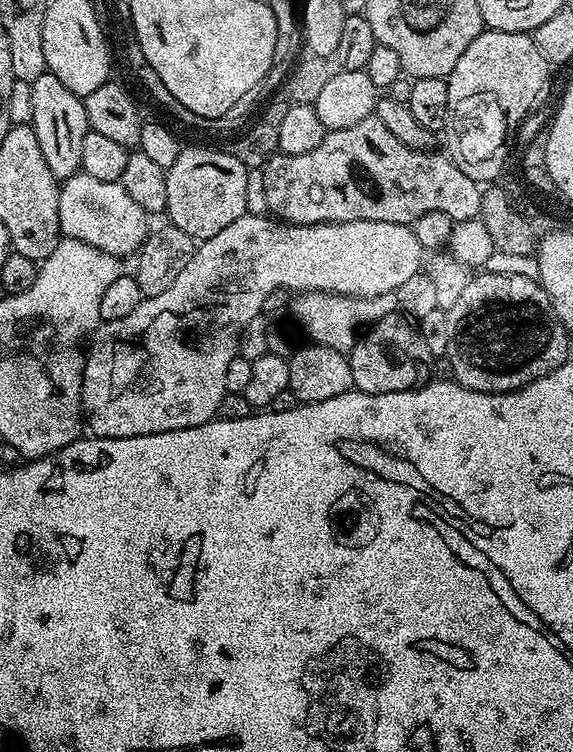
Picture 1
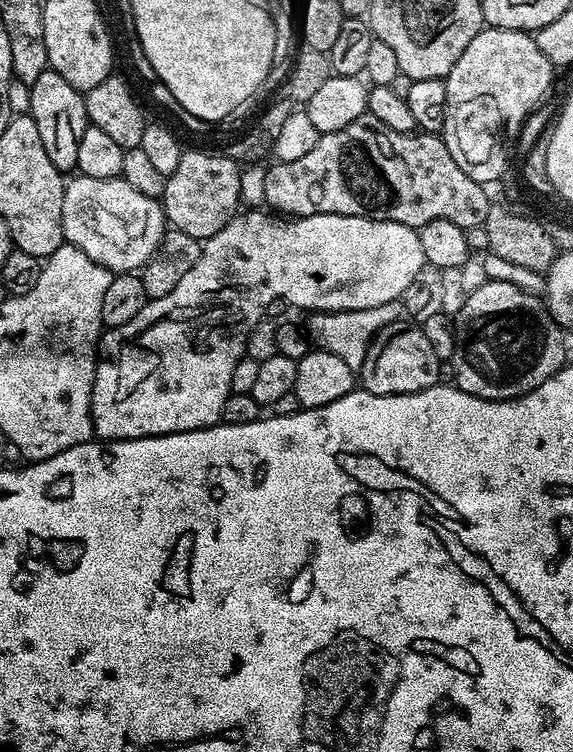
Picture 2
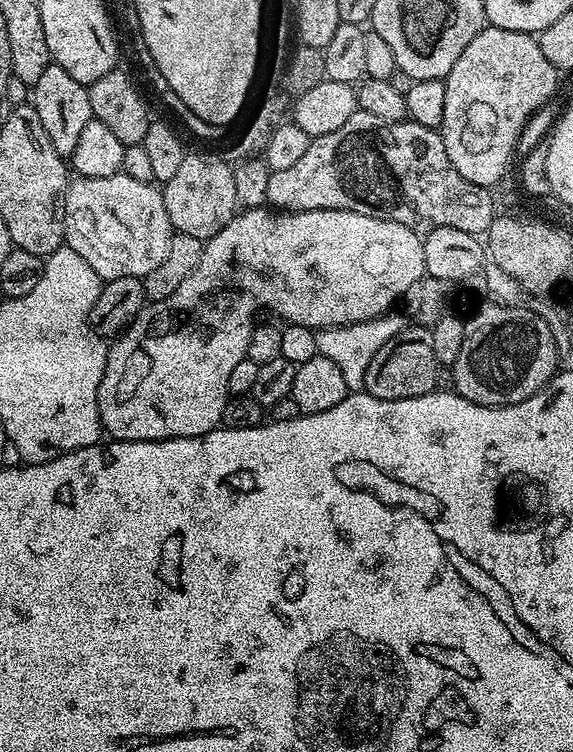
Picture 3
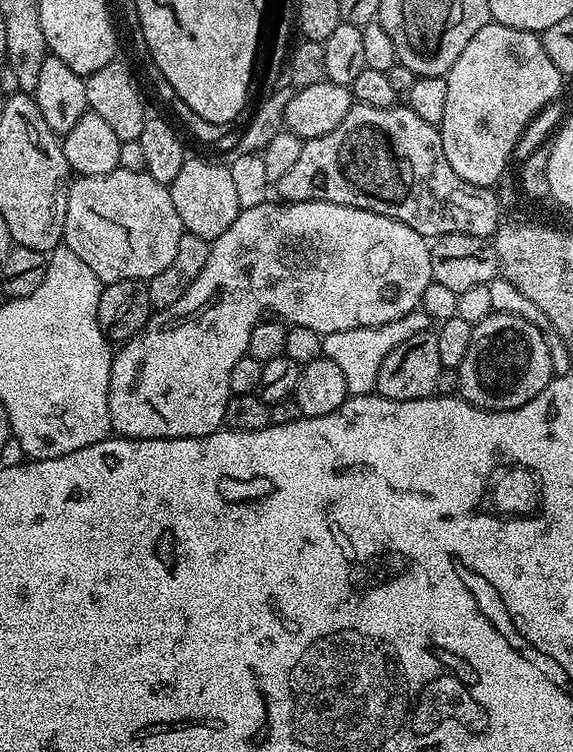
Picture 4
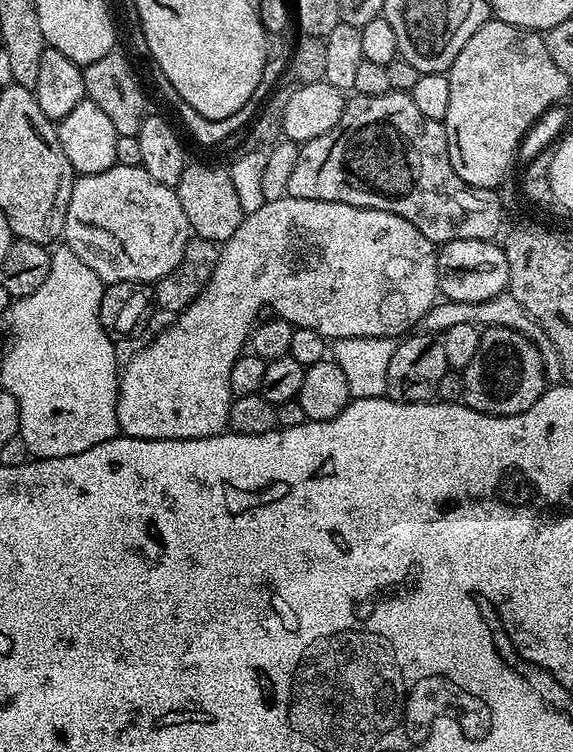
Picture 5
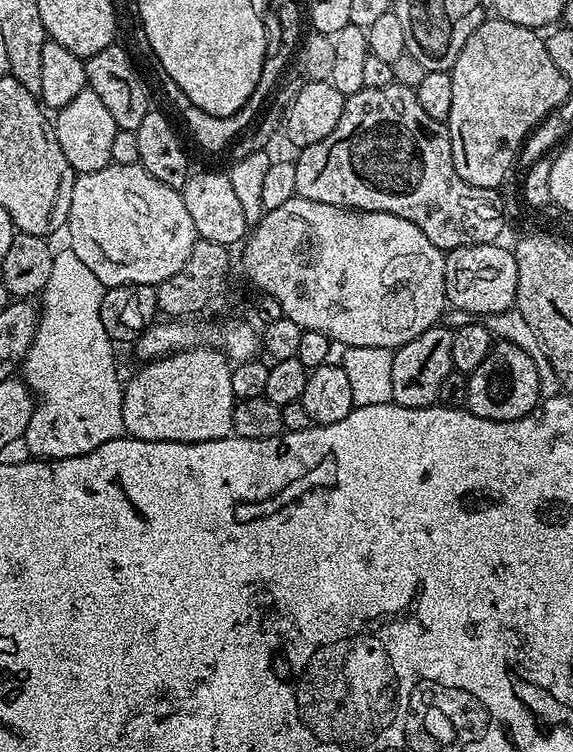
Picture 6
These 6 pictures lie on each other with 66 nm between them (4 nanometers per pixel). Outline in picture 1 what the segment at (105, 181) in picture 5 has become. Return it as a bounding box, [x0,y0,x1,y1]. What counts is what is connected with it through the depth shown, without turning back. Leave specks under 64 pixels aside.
[58,174,150,258]

